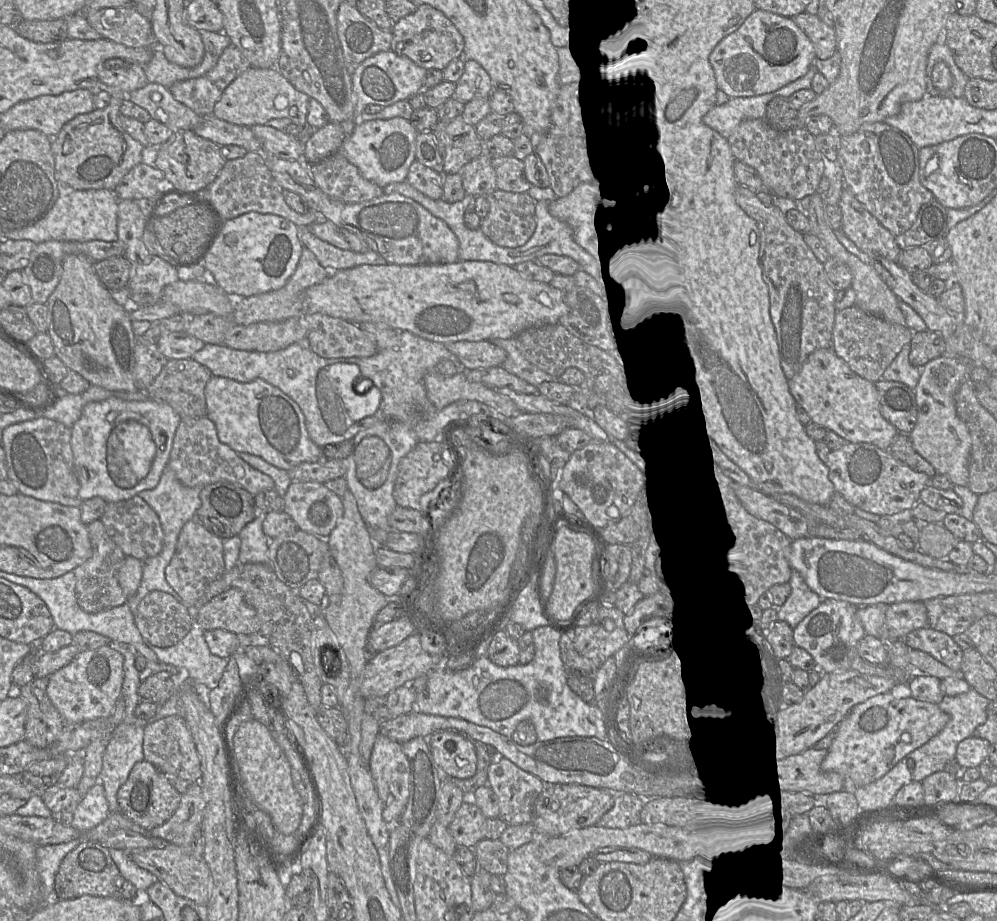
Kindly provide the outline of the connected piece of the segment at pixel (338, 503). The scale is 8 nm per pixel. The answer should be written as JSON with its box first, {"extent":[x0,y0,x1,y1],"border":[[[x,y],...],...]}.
{"extent":[284,482,344,537],"border":[[[292,482],[284,496],[284,512],[296,522],[299,530],[328,537],[344,514],[344,506],[340,496],[319,482]]]}

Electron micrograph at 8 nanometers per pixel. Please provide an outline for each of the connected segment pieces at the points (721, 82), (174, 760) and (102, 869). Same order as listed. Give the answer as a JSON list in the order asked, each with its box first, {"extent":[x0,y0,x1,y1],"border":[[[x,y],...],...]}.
[{"extent":[709,9,815,98],"border":[[[755,9],[735,32],[723,38],[709,56],[717,87],[730,98],[778,90],[804,76],[815,59],[812,42],[792,18],[760,9]]]},{"extent":[143,715,201,782],"border":[[[178,715],[168,716],[144,726],[143,753],[144,760],[162,773],[192,782],[199,782],[201,778],[201,764],[193,737],[185,719]]]},{"extent":[54,841,136,902],"border":[[[84,841],[70,851],[63,858],[54,882],[54,900],[91,895],[133,902],[136,894],[136,887],[122,876],[108,848],[95,841]]]}]

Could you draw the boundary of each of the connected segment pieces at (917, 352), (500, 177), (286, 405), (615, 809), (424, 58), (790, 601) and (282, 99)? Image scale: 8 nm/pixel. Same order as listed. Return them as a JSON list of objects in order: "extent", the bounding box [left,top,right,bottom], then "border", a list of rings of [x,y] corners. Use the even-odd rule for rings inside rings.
[{"extent":[909,331,945,366],"border":[[[937,331],[914,332],[910,342],[909,361],[914,366],[924,366],[932,359],[944,355],[945,340]]]},{"extent":[491,155,531,193],"border":[[[513,155],[492,157],[491,164],[496,172],[496,186],[498,189],[522,193],[527,192],[531,184],[524,176],[524,161]]]},{"extent":[205,376,323,471],"border":[[[212,376],[206,384],[205,399],[207,415],[217,430],[219,440],[237,453],[249,453],[264,459],[273,466],[290,471],[302,462],[317,462],[323,459],[323,450],[309,437],[304,414],[298,404],[279,388],[262,380],[247,383]]]},{"extent":[597,793,645,829],"border":[[[633,793],[615,794],[613,807],[597,822],[604,828],[625,829],[641,823],[640,814],[645,799]]]},{"extent":[390,3,464,70],"border":[[[421,3],[417,6],[414,13],[407,15],[397,22],[391,28],[392,41],[390,51],[398,56],[405,56],[415,64],[425,69],[443,70],[452,60],[463,57],[464,38],[456,26],[436,8]]]},{"extent":[776,569,822,629],"border":[[[792,569],[788,583],[791,592],[784,604],[778,607],[776,619],[786,622],[794,629],[811,611],[819,606],[822,599],[807,586],[796,570]]]},{"extent":[213,67,310,127],"border":[[[251,67],[224,90],[215,104],[213,115],[232,124],[251,127],[264,125],[271,119],[290,118],[292,122],[307,124],[310,97],[298,91],[276,68]]]}]

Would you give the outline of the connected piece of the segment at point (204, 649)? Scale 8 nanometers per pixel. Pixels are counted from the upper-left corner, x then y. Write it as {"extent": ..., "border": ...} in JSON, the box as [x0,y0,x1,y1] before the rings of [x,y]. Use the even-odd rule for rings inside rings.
{"extent":[144,619,228,690],"border":[[[195,619],[187,635],[171,647],[160,648],[144,641],[161,662],[176,668],[185,668],[192,682],[205,685],[211,690],[218,686],[228,659],[210,652],[204,632]]]}

